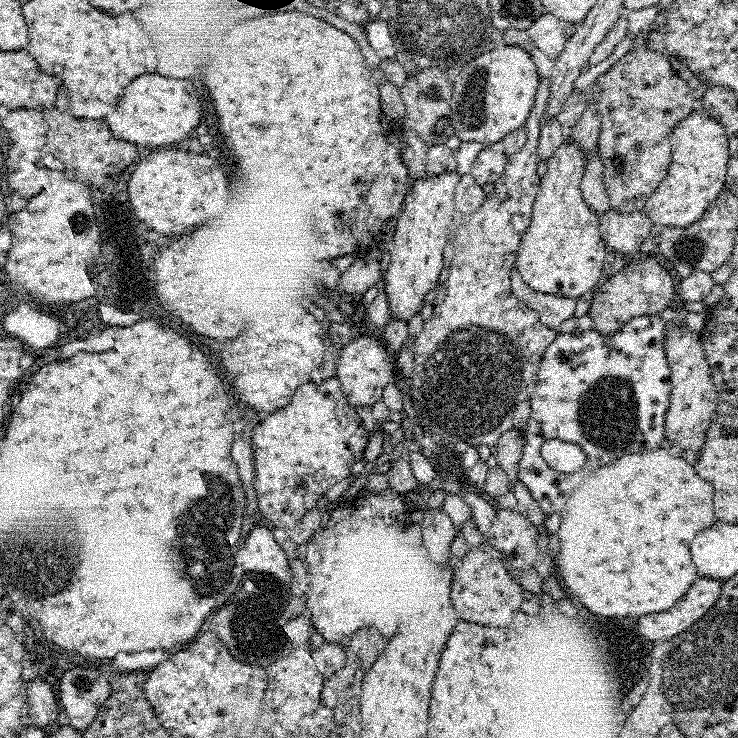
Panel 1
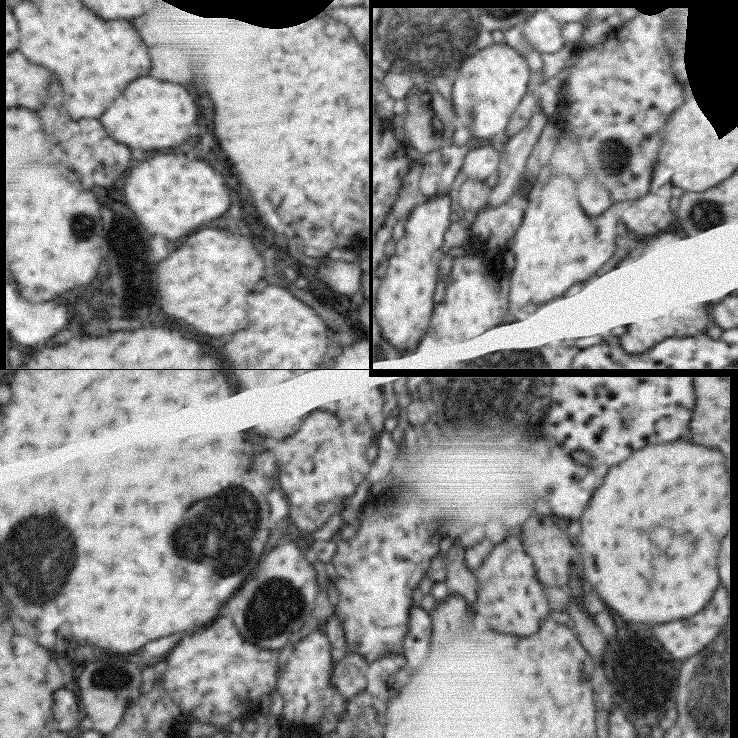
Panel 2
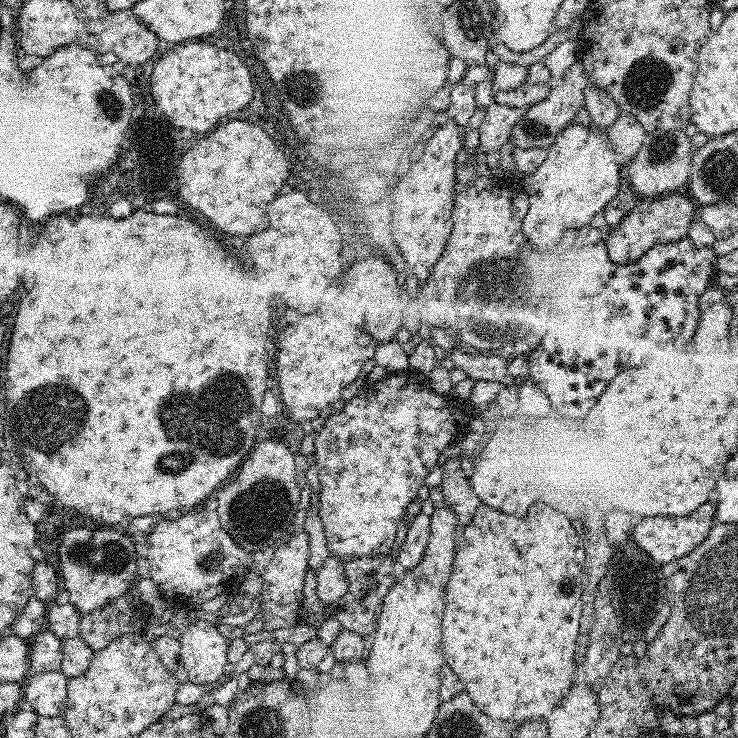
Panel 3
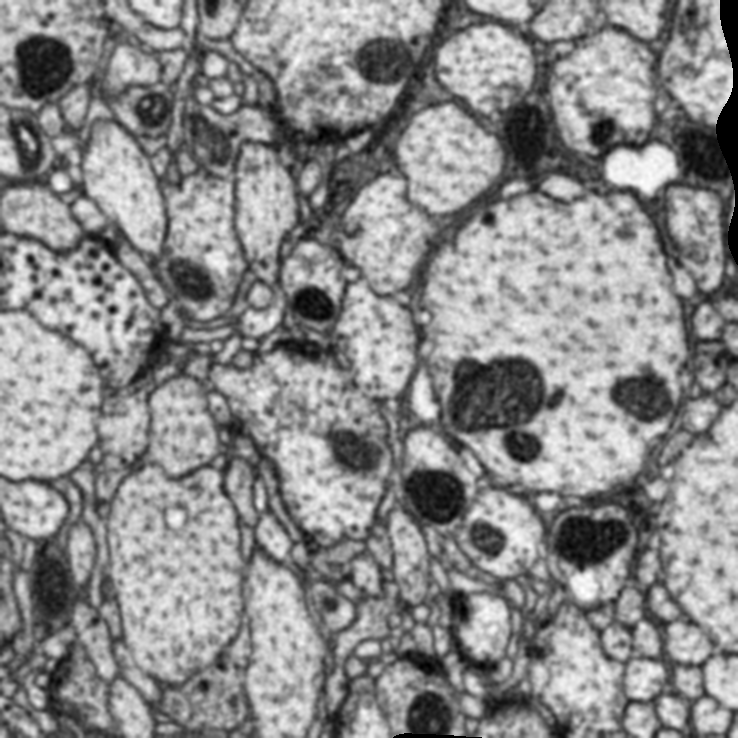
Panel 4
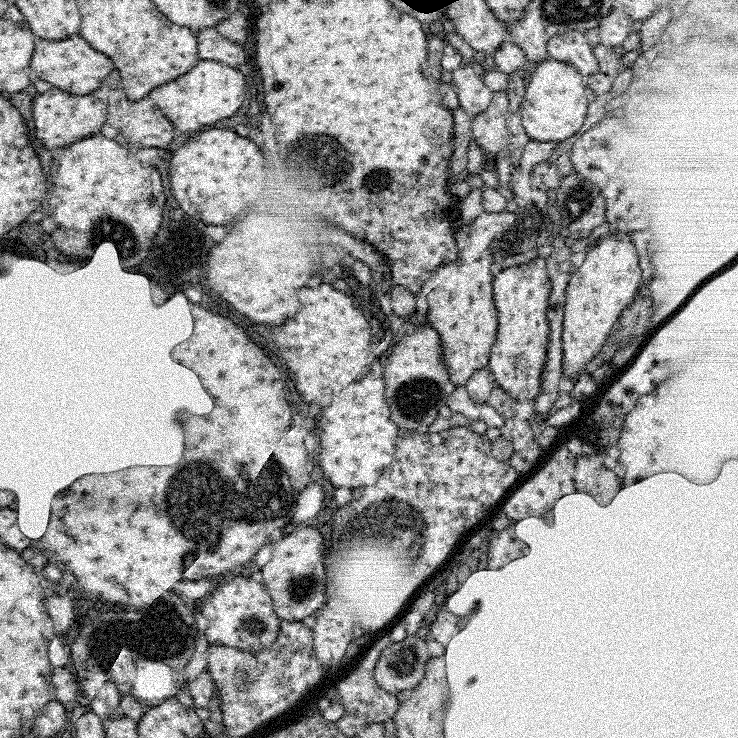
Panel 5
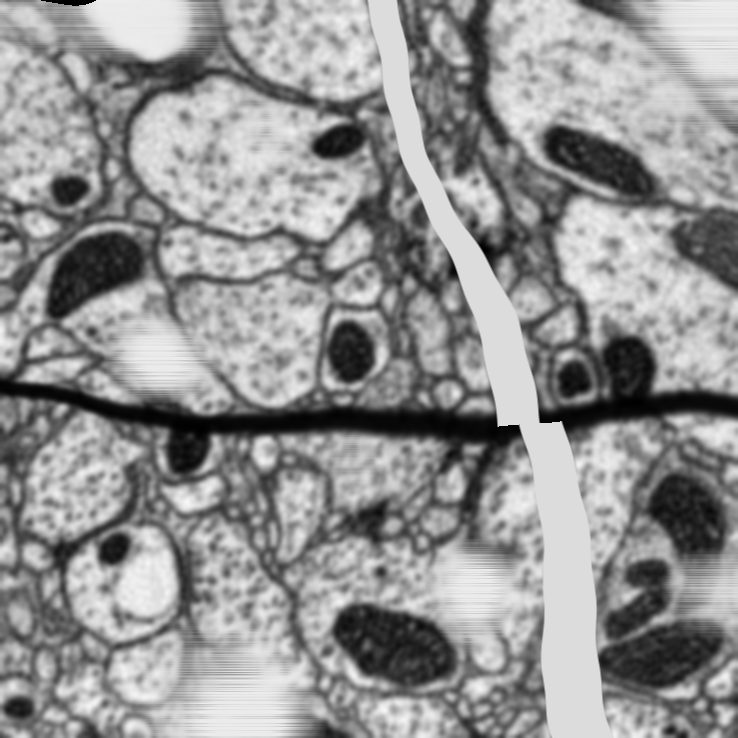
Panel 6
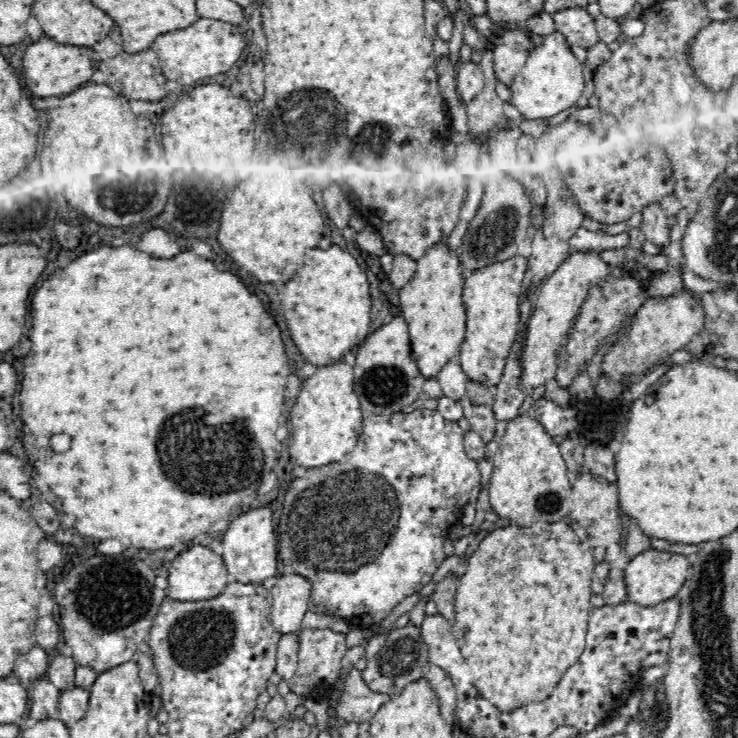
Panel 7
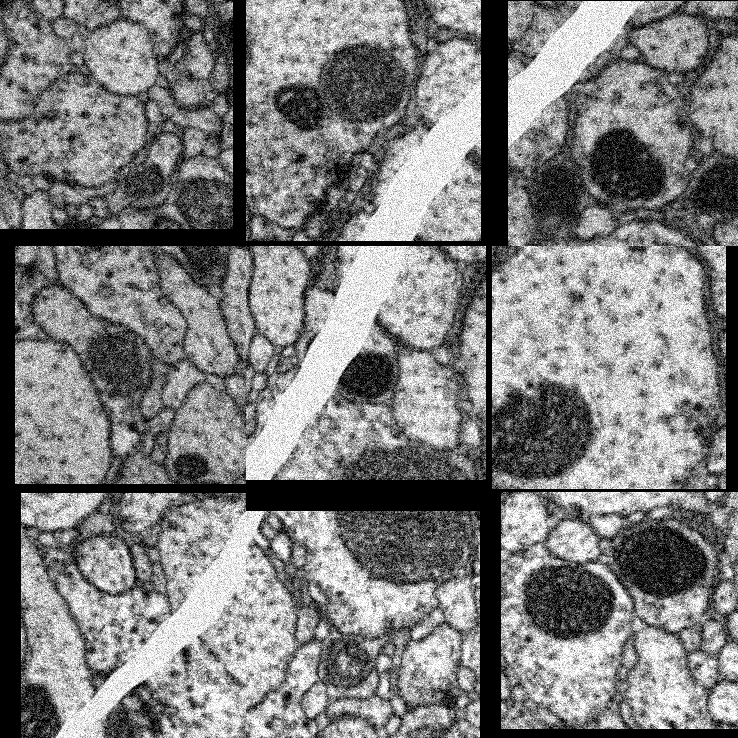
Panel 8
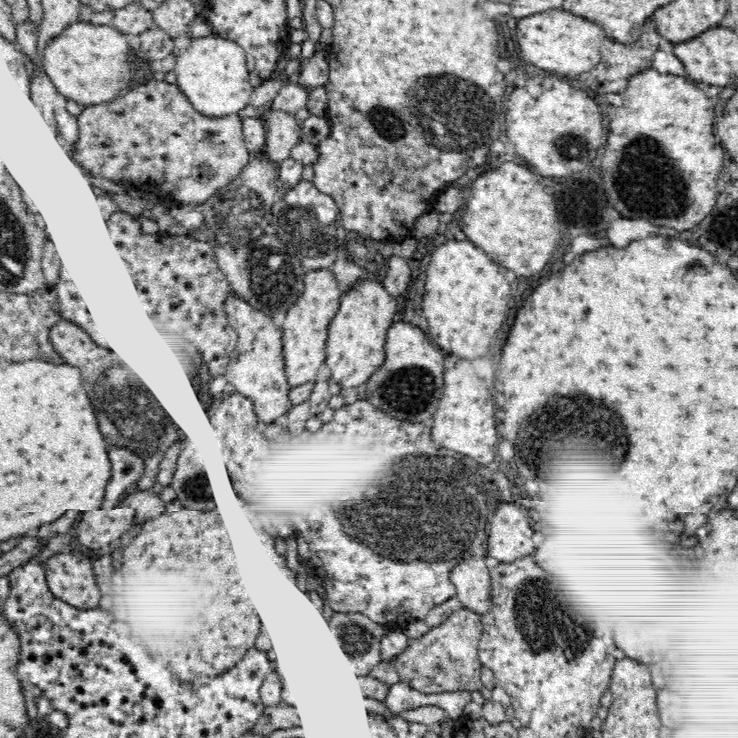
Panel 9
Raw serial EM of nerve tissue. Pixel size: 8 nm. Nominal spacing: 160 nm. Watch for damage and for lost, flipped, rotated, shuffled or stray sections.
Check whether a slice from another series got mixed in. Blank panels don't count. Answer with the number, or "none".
6

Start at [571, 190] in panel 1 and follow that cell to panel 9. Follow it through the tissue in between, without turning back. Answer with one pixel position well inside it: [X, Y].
[254, 366]

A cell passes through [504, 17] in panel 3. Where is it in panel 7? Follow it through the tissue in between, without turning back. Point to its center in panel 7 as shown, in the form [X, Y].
[552, 80]

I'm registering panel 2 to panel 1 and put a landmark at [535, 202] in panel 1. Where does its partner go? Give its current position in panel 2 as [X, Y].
[530, 196]

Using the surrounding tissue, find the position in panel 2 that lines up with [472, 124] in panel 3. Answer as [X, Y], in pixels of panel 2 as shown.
[446, 221]

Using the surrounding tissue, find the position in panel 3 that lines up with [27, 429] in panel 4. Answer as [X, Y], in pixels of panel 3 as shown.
[666, 456]

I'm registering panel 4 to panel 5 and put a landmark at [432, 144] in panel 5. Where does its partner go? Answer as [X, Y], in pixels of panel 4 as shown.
[273, 38]

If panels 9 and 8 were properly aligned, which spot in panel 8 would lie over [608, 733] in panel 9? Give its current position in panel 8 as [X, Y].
[637, 704]

